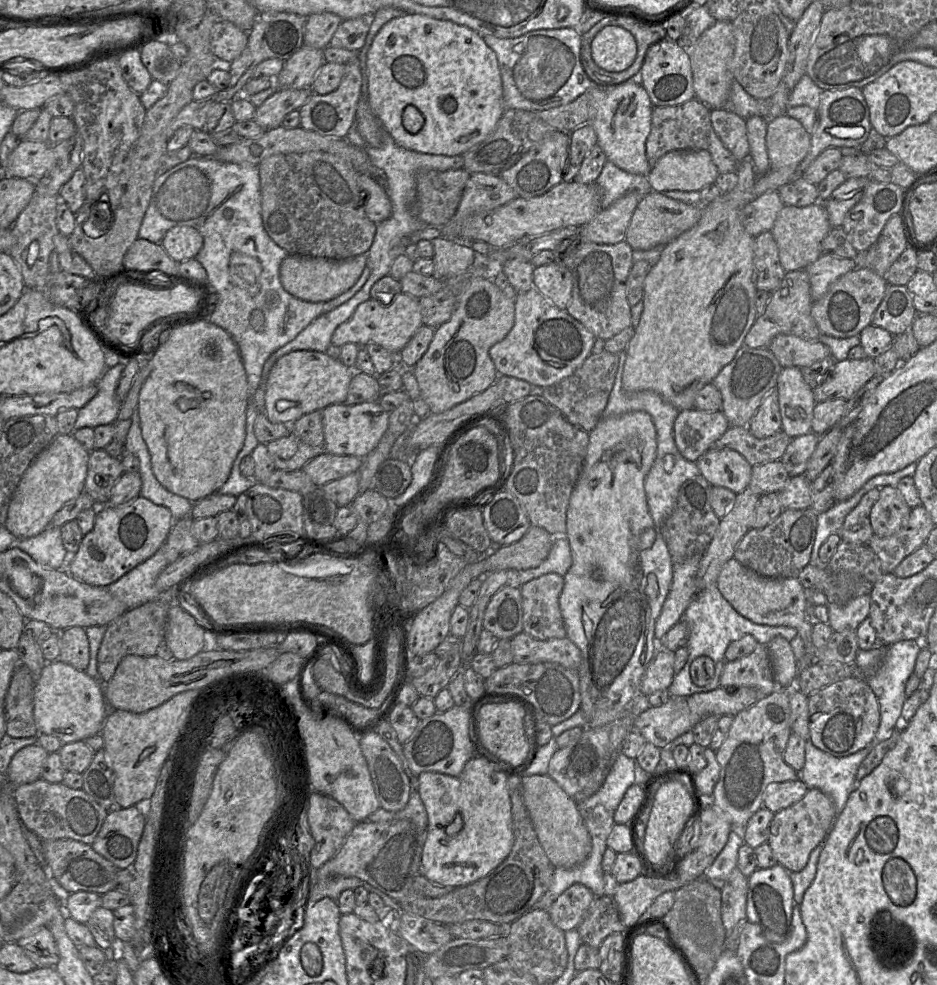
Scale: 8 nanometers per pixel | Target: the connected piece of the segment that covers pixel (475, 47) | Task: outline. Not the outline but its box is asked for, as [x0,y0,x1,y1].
[367,13,505,155]

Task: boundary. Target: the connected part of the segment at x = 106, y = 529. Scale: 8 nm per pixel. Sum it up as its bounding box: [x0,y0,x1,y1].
[67,495,173,586]

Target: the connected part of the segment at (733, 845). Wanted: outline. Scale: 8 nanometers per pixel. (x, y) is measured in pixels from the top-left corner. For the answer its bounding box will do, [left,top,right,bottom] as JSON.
[704,829,744,882]

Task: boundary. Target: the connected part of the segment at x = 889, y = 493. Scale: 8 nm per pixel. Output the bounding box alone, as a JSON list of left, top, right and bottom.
[870,486,911,537]

